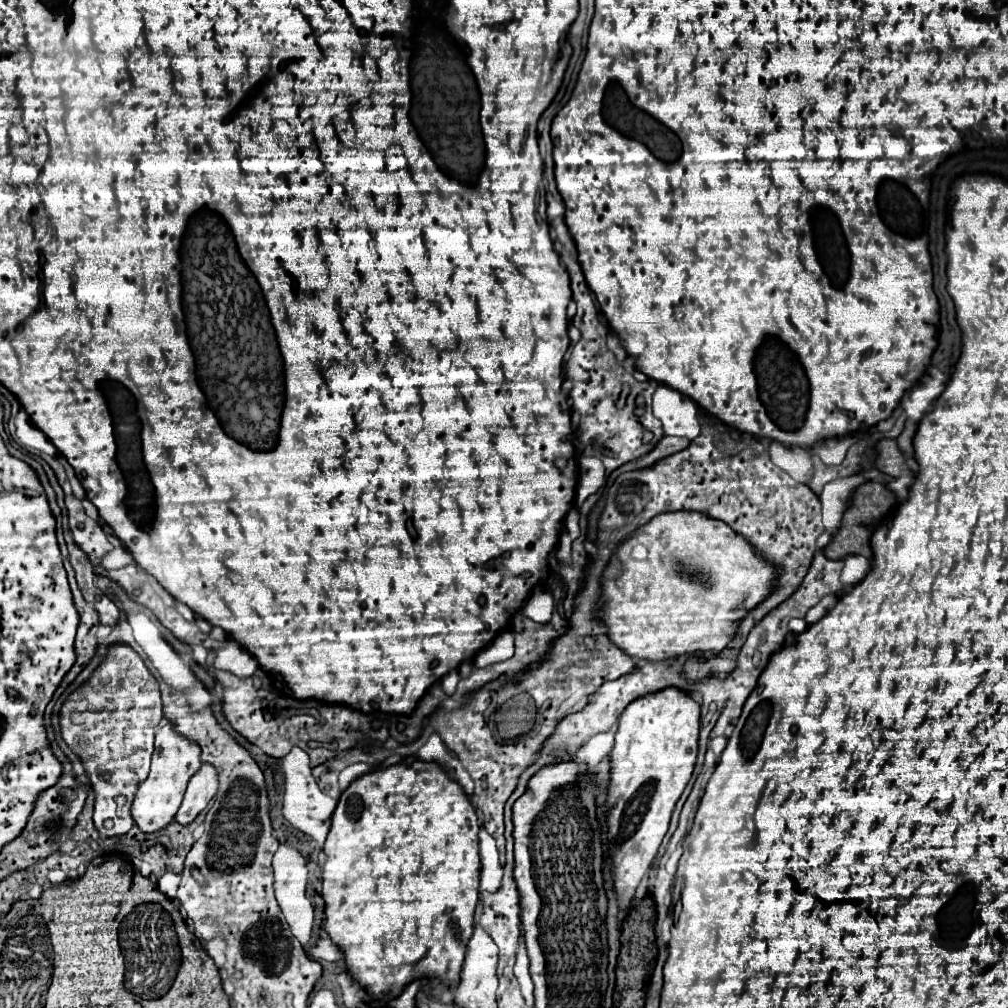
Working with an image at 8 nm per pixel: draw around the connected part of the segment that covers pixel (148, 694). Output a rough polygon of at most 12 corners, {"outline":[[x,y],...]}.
{"outline":[[113,643],[65,699],[61,737],[99,835],[133,827],[163,719],[159,681]]}

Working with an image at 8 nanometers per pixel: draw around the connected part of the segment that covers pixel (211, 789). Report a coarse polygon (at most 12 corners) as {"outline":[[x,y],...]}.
{"outline":[[203,763],[175,815],[191,823],[217,793],[217,771]]}

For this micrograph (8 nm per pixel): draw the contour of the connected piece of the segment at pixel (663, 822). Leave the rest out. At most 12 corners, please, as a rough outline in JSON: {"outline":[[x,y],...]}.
{"outline":[[679,687],[627,705],[611,751],[621,917],[697,759]]}

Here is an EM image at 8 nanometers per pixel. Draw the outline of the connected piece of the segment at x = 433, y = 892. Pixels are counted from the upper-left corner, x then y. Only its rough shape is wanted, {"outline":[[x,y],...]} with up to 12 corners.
{"outline":[[437,761],[357,777],[325,929],[375,999],[455,985],[479,823]]}

